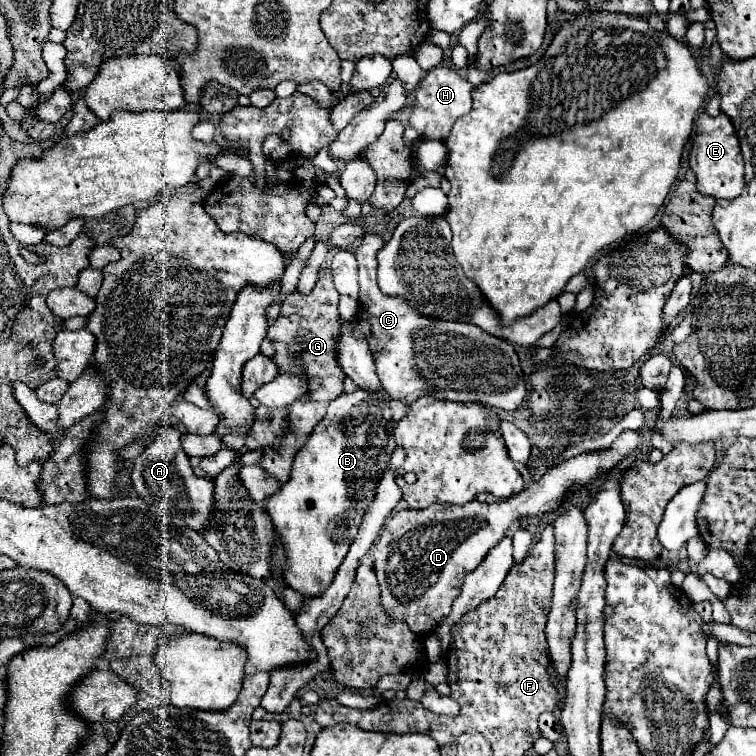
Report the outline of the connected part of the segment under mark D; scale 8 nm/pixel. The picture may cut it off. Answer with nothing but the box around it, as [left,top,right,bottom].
[374,430,638,636]

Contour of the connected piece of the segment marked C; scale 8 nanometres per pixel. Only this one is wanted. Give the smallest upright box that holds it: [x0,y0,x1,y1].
[352,234,526,412]

